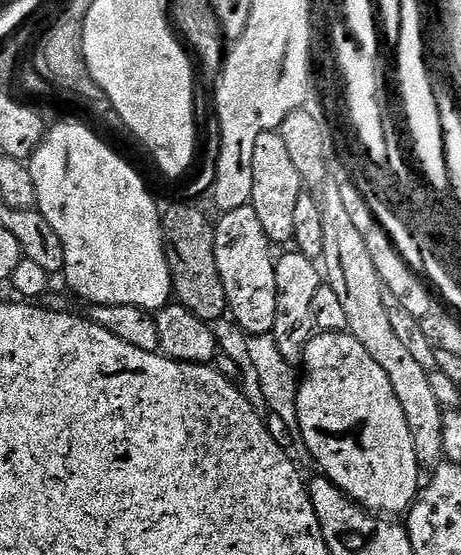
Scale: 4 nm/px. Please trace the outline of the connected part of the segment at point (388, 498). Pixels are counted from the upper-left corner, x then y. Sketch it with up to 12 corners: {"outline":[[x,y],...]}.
{"outline":[[315,334],[297,435],[371,514],[409,513],[420,465],[388,375]]}

